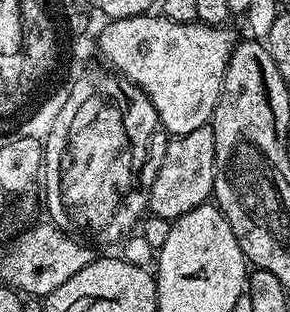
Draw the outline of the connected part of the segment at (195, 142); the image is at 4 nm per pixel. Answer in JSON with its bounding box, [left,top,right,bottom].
[149,125,214,223]

